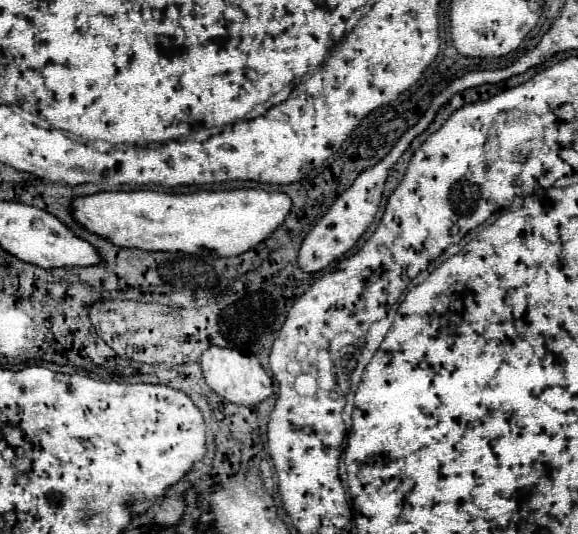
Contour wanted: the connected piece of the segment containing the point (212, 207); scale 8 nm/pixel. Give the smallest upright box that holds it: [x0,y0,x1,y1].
[72,188,290,256]

